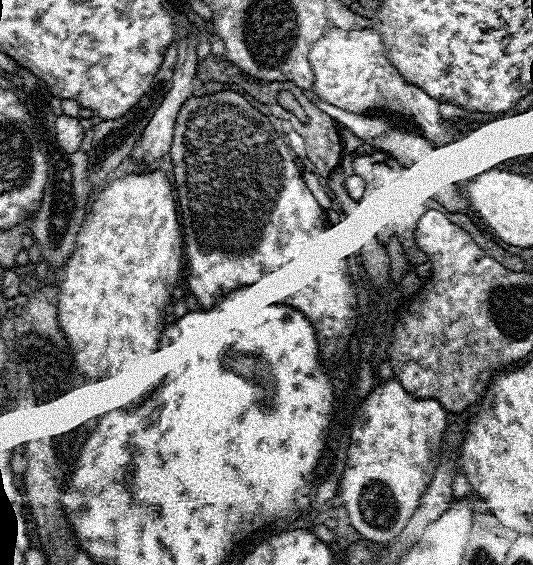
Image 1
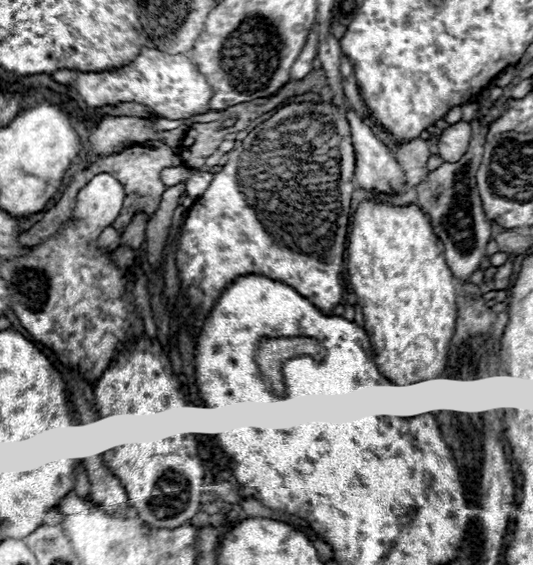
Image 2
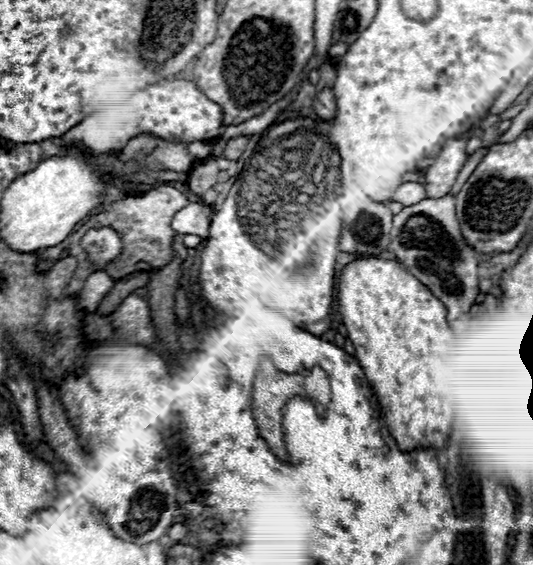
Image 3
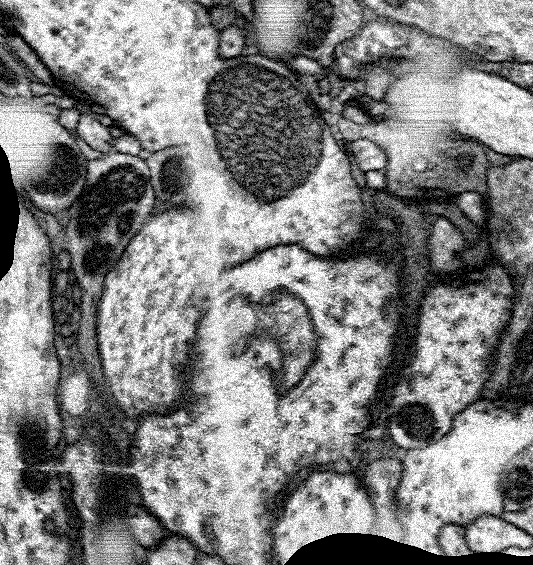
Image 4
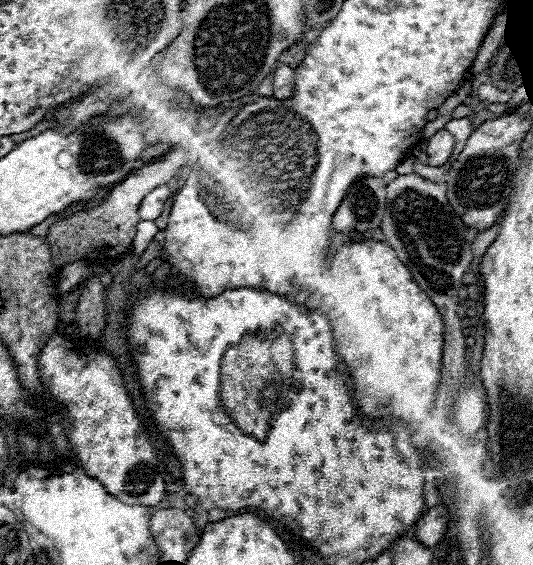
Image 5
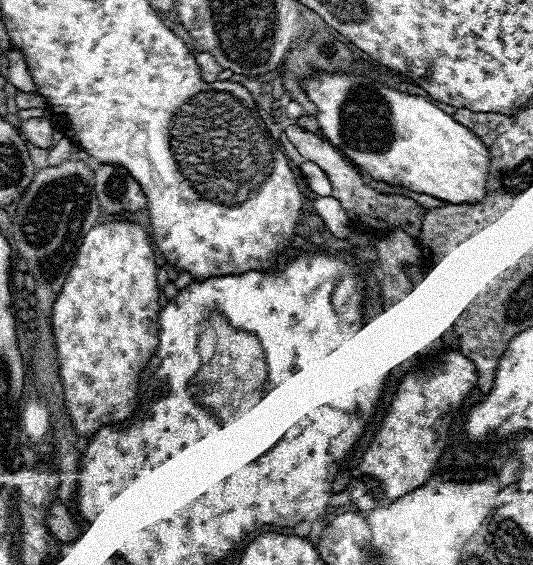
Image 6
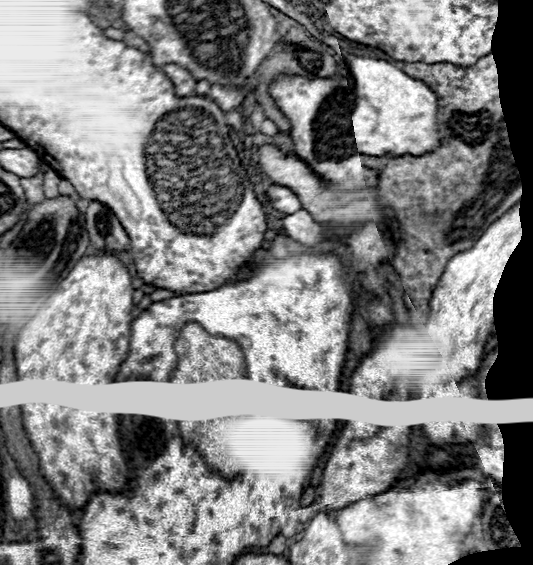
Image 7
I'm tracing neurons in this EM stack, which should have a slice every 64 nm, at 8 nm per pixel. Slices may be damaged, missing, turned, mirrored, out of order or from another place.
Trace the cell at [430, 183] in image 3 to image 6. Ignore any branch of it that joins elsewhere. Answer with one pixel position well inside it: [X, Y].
[39, 131]

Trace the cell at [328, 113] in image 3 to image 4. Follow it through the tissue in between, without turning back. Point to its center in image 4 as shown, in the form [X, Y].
[233, 41]

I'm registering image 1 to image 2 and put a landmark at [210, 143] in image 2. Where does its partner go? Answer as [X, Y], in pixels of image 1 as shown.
[309, 135]

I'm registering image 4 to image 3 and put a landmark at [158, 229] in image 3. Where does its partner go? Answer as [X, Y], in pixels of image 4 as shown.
[406, 159]

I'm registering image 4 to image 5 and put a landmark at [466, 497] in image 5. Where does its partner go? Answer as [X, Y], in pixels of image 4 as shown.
[91, 491]

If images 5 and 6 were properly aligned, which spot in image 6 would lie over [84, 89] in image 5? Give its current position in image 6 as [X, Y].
[379, 56]

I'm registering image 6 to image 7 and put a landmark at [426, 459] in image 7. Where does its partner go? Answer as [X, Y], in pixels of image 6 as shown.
[453, 464]

